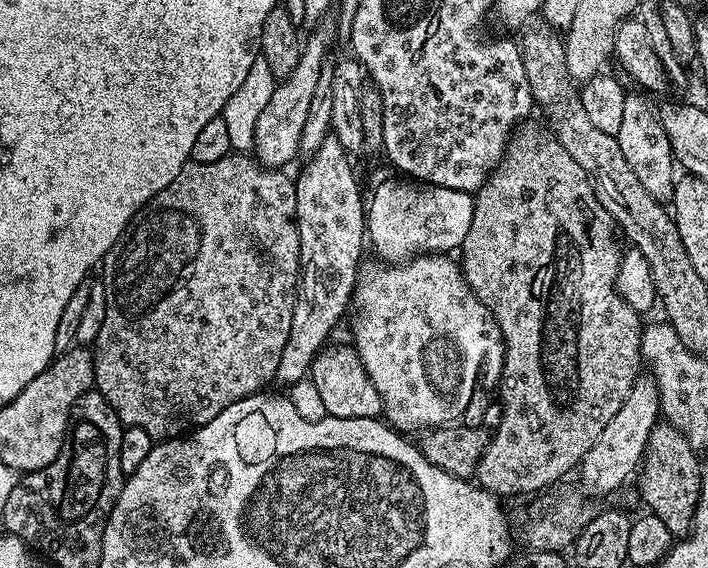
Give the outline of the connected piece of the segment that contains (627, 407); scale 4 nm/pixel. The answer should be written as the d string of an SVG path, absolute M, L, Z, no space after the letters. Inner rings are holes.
M637 378L634 390L622 402L618 414L606 423L594 446L585 454L578 465L580 484L592 496L608 496L616 492L641 467L648 439L661 419L660 391L651 378ZM633 471L633 474L632 474Z

